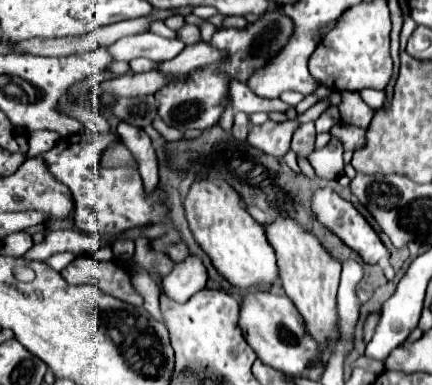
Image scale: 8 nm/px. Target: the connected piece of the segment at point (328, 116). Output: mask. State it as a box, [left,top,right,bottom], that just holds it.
[314,107,340,133]

